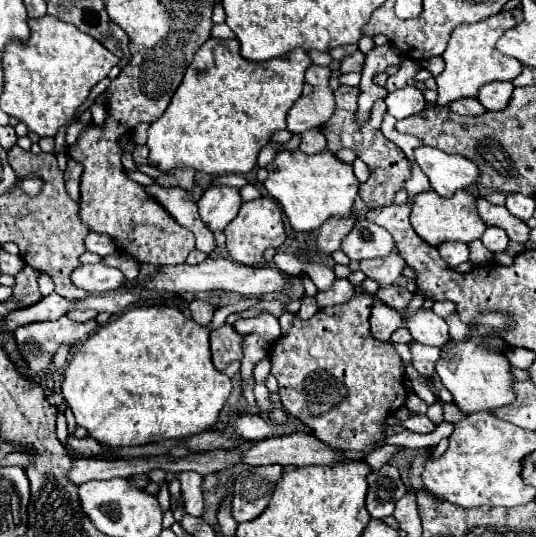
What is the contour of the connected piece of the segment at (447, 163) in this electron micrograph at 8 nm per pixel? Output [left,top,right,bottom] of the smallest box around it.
[415,147,477,197]

